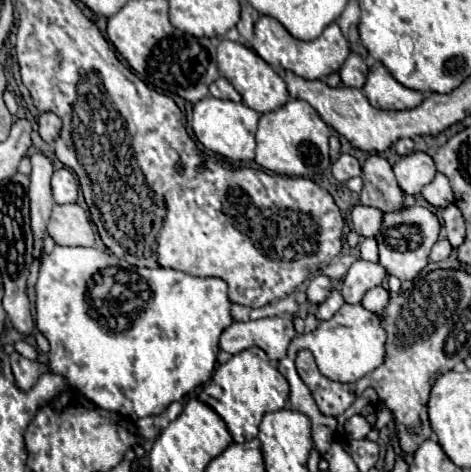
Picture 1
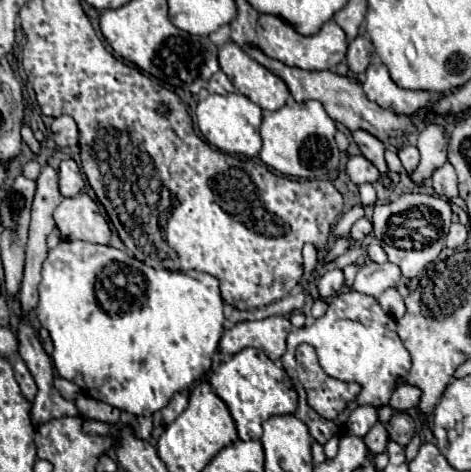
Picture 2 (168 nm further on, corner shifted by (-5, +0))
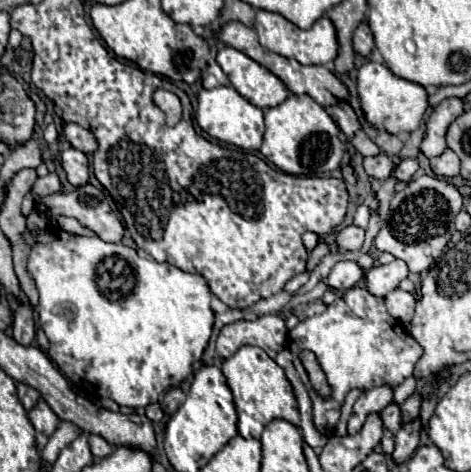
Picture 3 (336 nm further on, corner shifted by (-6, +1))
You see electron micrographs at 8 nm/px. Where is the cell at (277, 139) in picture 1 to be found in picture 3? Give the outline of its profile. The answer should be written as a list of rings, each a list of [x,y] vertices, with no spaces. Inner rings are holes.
[[[290,94],[280,106],[264,110],[264,144],[260,152],[264,158],[286,174],[294,176],[320,176],[336,170],[340,166],[344,144],[338,138],[338,126],[330,114],[314,102],[314,98],[302,94]]]

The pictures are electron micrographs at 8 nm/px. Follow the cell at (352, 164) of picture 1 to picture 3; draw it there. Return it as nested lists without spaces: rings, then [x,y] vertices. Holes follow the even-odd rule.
[[[386,154],[374,156],[374,158],[364,158],[364,170],[368,176],[378,178],[378,180],[386,180],[392,174],[392,160]]]

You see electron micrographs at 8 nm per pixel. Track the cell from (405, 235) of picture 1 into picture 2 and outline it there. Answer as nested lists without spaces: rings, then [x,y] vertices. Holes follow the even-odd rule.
[[[403,193],[395,201],[375,205],[373,209],[373,231],[387,253],[389,261],[401,267],[403,277],[417,277],[431,261],[435,261],[445,247],[445,235],[451,225],[451,205],[445,197],[425,193]]]

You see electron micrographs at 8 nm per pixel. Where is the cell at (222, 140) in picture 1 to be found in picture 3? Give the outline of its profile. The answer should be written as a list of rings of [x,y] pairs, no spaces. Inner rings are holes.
[[[218,86],[212,90],[202,90],[198,94],[196,122],[206,134],[210,134],[212,138],[216,138],[220,142],[234,144],[242,150],[258,150],[262,146],[262,136],[264,136],[262,110],[258,106],[250,104],[232,86]]]

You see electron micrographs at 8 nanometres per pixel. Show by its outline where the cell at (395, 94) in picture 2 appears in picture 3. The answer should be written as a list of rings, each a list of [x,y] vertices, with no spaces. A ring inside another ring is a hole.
[[[366,62],[358,70],[358,94],[360,94],[366,120],[390,134],[396,134],[402,130],[414,132],[422,124],[424,114],[428,110],[428,94],[422,86],[418,86],[416,82],[398,78],[396,74],[390,72],[388,66],[376,64],[376,62]]]

